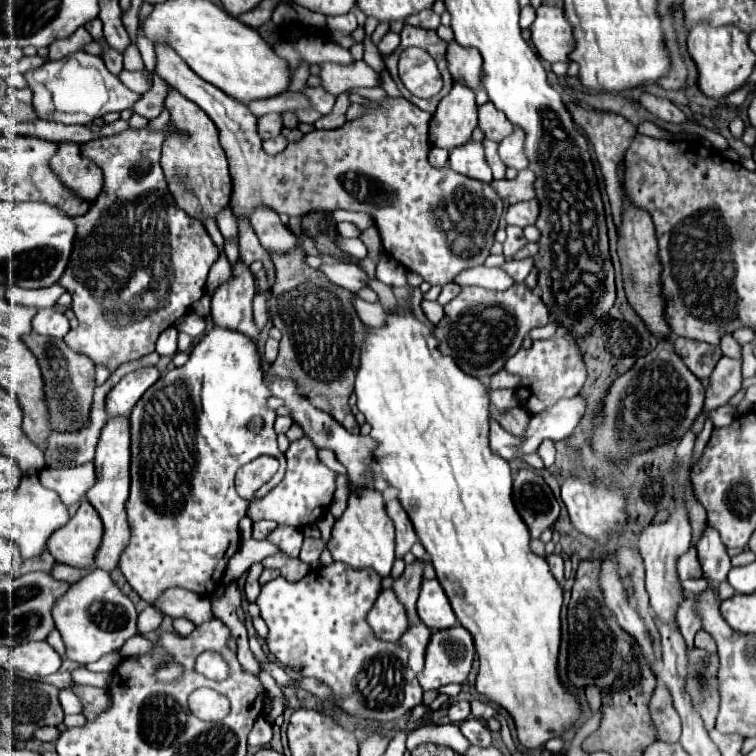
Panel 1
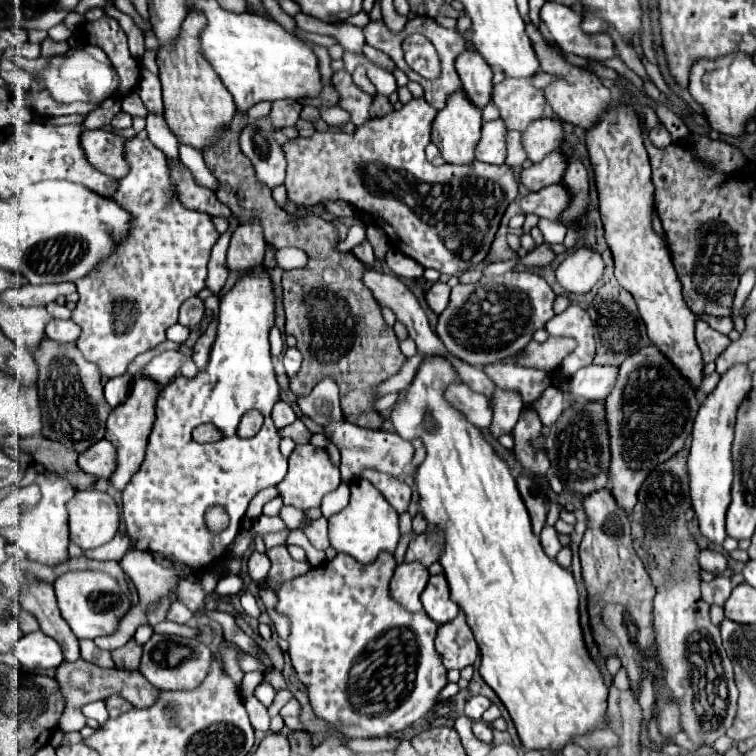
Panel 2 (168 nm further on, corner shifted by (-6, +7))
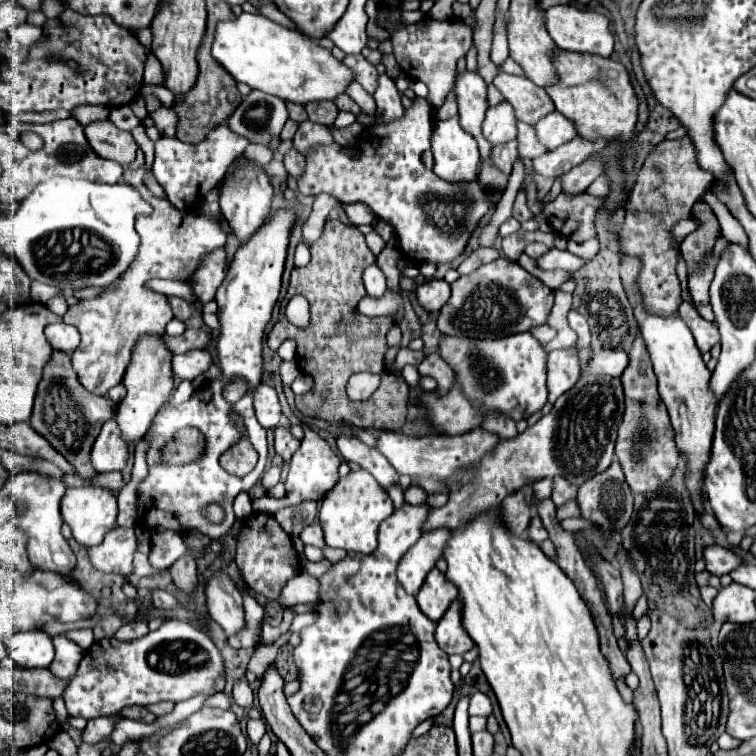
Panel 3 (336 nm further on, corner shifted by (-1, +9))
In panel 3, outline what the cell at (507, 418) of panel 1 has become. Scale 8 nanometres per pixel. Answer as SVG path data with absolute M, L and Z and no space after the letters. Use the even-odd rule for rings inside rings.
M551 498L539 502L537 514L539 514L539 518L543 520L545 530L549 532L549 540L551 540L551 542L555 544L555 548L557 548L557 564L559 564L559 568L573 580L573 584L577 586L581 598L587 602L587 606L589 606L589 610L591 610L591 614L593 614L593 618L595 618L595 624L597 624L597 630L599 630L599 638L601 638L601 652L607 656L607 660L609 660L609 664L611 664L613 678L627 676L627 674L631 672L631 668L629 668L629 662L627 662L625 654L623 654L623 652L619 650L619 646L617 646L617 638L615 638L615 634L613 634L613 624L611 624L611 614L609 614L609 610L607 610L607 604L605 604L605 600L603 600L601 590L597 588L597 578L595 578L595 574L593 574L591 568L587 566L587 562L585 562L583 554L579 552L579 548L575 546L575 540L573 540L571 532L565 532L565 530L559 526L559 520L557 520L557 516L555 516L555 504L551 502Z

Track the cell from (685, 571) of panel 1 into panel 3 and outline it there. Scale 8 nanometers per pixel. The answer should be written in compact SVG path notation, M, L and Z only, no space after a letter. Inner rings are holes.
M707 546L705 554L703 554L705 562L707 562L707 570L715 576L723 576L733 572L735 568L739 568L743 564L743 558L739 558L731 548L725 546Z

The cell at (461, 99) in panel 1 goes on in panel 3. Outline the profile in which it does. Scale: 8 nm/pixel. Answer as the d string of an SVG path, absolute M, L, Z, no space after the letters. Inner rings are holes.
M457 116L435 122L431 150L435 158L433 172L445 182L471 182L471 178L477 178L477 142L471 134L461 130Z

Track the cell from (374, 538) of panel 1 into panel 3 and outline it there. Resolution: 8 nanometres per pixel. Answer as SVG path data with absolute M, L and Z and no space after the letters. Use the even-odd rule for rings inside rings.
M367 470L349 472L347 476L339 478L337 486L333 486L321 502L319 508L319 520L325 532L327 546L343 548L347 552L361 552L371 554L377 548L377 528L383 522L383 518L391 516L393 502L389 494L367 474Z

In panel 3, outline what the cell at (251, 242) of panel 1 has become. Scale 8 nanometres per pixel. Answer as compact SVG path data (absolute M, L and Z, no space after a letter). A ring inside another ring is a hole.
M243 12L237 20L219 22L213 42L213 58L237 82L245 82L251 88L303 106L309 102L335 100L355 82L351 70L347 70L347 66L331 54L331 50L321 48L315 40L271 22L261 14L255 16Z

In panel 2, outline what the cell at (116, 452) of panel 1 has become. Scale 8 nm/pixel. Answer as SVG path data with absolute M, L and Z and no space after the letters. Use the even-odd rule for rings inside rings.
M136 378L132 384L132 390L128 394L128 400L116 406L106 422L106 434L104 438L110 440L116 448L116 470L110 476L110 484L122 492L128 480L138 472L142 460L144 460L144 450L148 442L148 432L152 430L154 424L154 406L156 406L156 396L158 396L158 386L152 380L146 378Z

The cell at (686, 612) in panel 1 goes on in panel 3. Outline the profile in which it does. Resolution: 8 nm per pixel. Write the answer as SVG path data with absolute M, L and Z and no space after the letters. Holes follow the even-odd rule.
M707 570L699 572L695 578L697 578L697 584L699 584L699 586L715 586L715 588L721 588L721 584L719 584L719 578L717 578L715 574L707 572Z

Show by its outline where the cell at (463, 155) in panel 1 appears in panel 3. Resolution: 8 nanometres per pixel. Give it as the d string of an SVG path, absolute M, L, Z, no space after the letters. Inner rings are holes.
M503 100L497 106L489 106L483 122L483 136L493 144L505 144L517 136L517 118L513 106Z

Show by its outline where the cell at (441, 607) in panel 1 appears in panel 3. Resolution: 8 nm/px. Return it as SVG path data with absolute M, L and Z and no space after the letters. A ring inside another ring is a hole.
M433 568L427 574L427 578L415 598L417 598L421 612L427 618L437 622L445 614L449 604L457 598L457 594L459 594L459 590L455 590L455 586L451 586L451 582L447 582L445 574L439 572L437 568Z

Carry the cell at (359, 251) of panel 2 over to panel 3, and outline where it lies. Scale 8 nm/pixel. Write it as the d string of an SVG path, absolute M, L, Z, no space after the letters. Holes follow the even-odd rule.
M373 264L365 270L363 274L363 282L365 282L365 290L367 290L367 296L373 296L373 298L381 298L385 294L385 276L383 272Z

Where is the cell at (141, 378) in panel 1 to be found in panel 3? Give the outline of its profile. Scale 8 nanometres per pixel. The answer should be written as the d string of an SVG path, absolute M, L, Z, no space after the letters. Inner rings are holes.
M189 350L187 354L173 356L173 374L181 380L193 380L209 370L213 356L209 350Z

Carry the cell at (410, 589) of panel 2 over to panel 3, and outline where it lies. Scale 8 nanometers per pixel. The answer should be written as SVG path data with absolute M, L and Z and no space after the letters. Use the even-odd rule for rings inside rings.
M451 530L425 532L419 542L405 552L399 562L397 576L409 594L417 594L429 570L433 570L435 562L443 558L443 546L447 546L447 538L451 538L451 534Z

